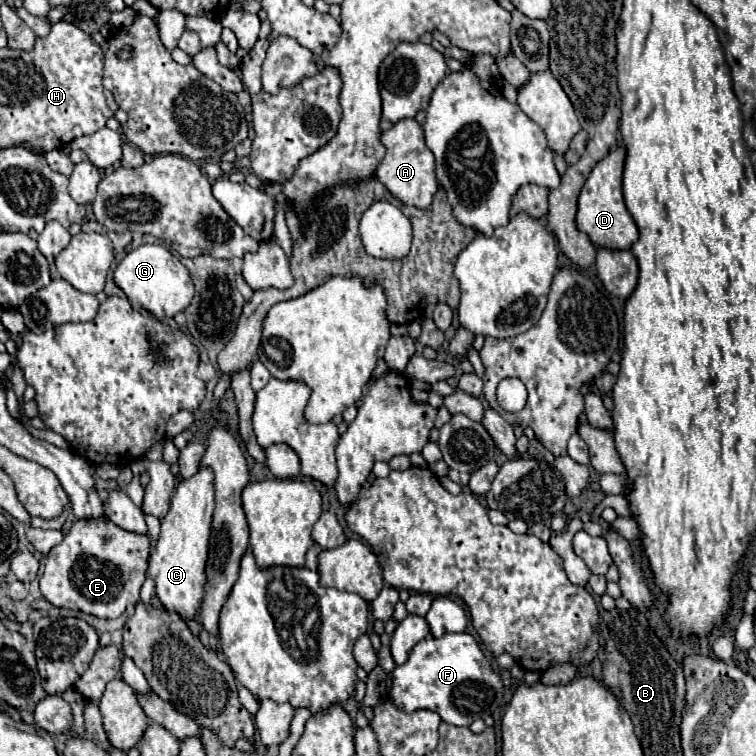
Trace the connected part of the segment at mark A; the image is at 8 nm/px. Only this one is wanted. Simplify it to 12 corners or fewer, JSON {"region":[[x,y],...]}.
{"region":[[416,120],[382,132],[376,178],[406,206],[428,208],[434,156]]}

